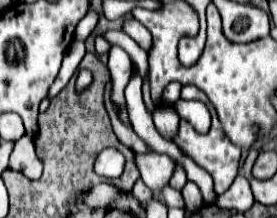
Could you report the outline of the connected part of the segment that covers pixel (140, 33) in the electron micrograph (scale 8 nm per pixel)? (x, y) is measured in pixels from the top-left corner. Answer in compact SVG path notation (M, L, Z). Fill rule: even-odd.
M135 18L125 20L123 22L123 32L127 32L141 48L149 50L149 46L151 46L151 34L149 34L149 30L139 20L135 20Z

